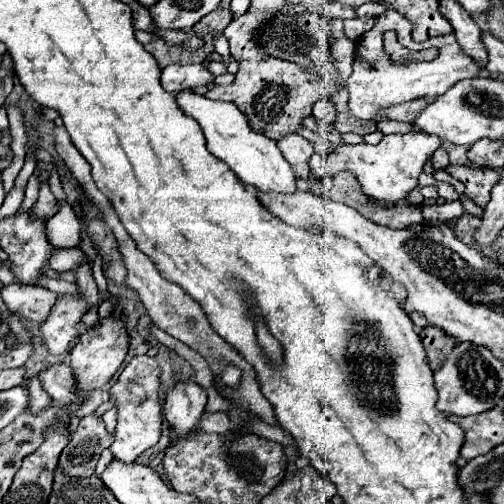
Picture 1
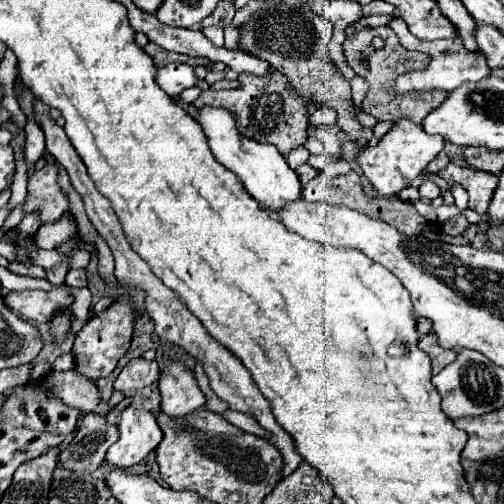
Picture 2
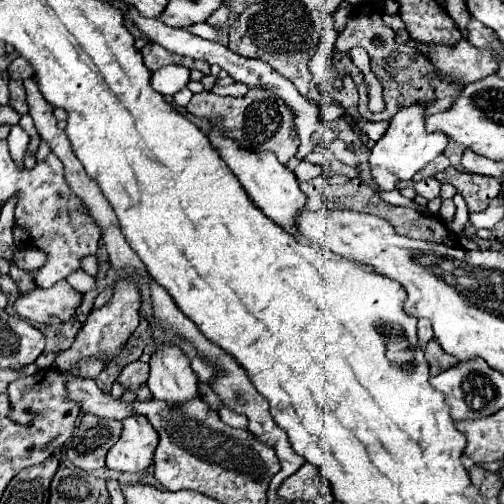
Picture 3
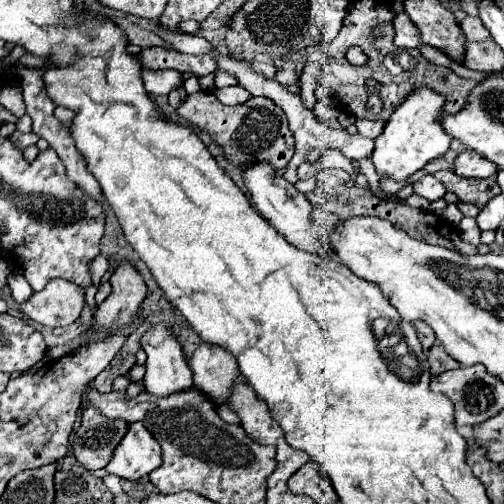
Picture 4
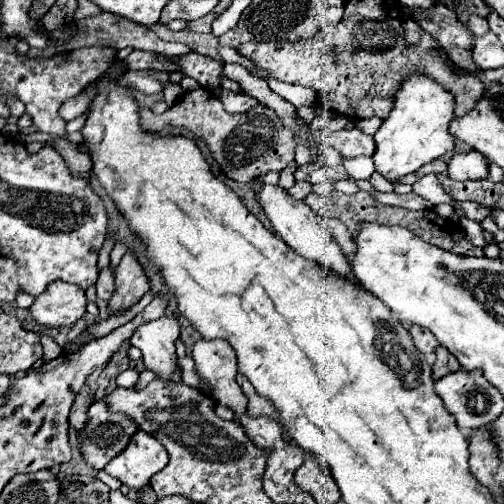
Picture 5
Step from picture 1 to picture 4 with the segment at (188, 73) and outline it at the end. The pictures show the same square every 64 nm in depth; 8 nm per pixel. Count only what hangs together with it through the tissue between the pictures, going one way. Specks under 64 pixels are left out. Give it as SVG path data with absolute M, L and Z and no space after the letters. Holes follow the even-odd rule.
M142 70L142 82L148 94L168 94L182 86L180 72L176 70Z

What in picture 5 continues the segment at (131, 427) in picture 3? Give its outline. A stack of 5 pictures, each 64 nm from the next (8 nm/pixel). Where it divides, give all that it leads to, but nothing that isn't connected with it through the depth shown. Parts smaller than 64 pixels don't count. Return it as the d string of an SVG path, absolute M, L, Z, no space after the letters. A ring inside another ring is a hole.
M138 432L128 448L118 454L104 468L110 476L118 478L132 490L142 490L150 484L150 478L168 464L168 454L158 440L146 432Z

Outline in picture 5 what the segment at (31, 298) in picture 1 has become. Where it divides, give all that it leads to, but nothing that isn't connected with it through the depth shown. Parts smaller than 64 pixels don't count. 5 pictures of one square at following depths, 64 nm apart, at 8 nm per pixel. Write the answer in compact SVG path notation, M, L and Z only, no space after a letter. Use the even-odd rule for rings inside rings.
M58 280L36 298L30 312L42 326L70 326L86 314L86 294L80 286Z

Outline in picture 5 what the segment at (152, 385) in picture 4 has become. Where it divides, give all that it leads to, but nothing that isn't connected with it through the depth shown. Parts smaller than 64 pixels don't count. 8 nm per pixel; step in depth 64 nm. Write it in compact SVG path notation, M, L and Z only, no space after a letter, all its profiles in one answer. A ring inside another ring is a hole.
M162 316L152 322L140 324L128 342L142 352L148 370L154 370L160 380L170 380L176 368L174 342L180 336L180 324L172 316Z

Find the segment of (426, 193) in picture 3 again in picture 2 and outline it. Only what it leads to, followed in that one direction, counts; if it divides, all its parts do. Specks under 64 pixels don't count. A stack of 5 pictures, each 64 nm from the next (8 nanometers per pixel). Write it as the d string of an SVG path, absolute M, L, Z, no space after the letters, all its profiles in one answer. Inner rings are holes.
M424 178L424 182L420 184L420 188L418 188L418 192L420 192L420 196L422 198L428 198L428 200L434 200L434 198L438 198L438 194L440 194L440 188L430 180L430 178Z

